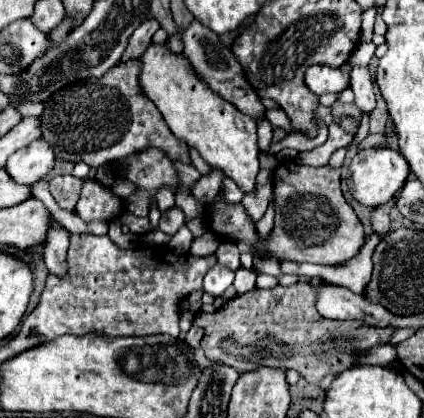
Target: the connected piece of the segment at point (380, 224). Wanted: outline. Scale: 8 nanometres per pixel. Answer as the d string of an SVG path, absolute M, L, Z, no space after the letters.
M396 197L392 200L375 208L373 214L371 214L371 220L373 220L373 228L375 232L389 232L390 231L390 211L396 204Z

